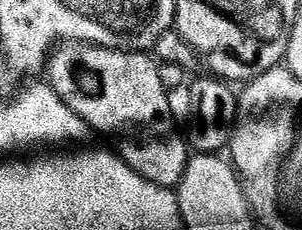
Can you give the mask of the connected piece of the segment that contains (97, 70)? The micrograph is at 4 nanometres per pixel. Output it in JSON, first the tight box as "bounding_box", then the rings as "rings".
{"bounding_box":[47,40,191,189],"rings":[[[67,40],[54,47],[47,61],[47,80],[57,97],[80,120],[84,120],[94,133],[102,132],[105,136],[113,136],[121,159],[130,164],[140,176],[161,188],[176,189],[185,176],[191,152],[187,147],[186,137],[177,133],[179,124],[171,114],[169,90],[163,84],[158,65],[158,61],[153,61],[144,51],[130,52],[104,48],[99,44],[87,44],[84,40]]]}

